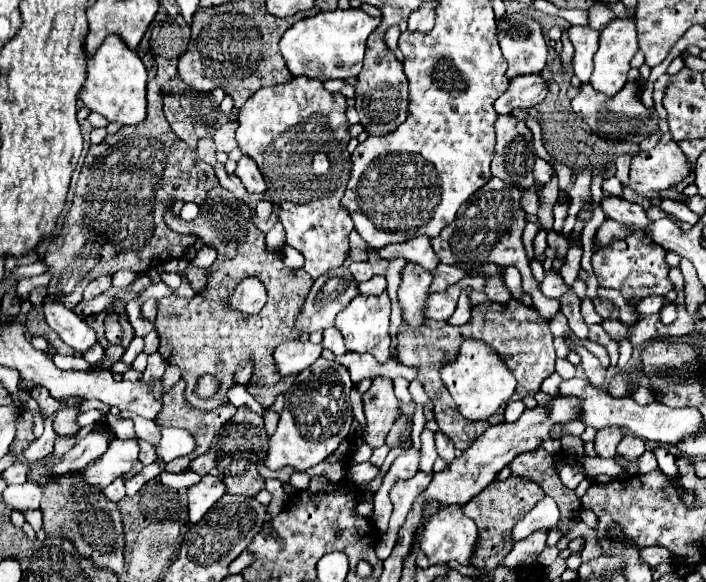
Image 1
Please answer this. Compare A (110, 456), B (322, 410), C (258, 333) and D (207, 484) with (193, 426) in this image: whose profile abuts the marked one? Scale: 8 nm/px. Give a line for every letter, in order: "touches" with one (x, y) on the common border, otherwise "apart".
A: apart
B: apart
C: touches (195, 406)
D: apart

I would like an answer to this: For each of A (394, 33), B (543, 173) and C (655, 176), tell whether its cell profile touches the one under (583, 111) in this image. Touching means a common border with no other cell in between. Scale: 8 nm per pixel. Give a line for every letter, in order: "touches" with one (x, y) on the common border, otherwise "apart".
A: apart
B: apart
C: touches (657, 118)

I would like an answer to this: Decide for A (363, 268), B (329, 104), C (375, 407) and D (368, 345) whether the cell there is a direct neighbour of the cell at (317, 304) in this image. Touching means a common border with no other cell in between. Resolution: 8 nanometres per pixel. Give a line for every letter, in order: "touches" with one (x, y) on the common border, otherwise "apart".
A: touches (352, 275)
B: touches (328, 271)
C: apart
D: touches (345, 307)

